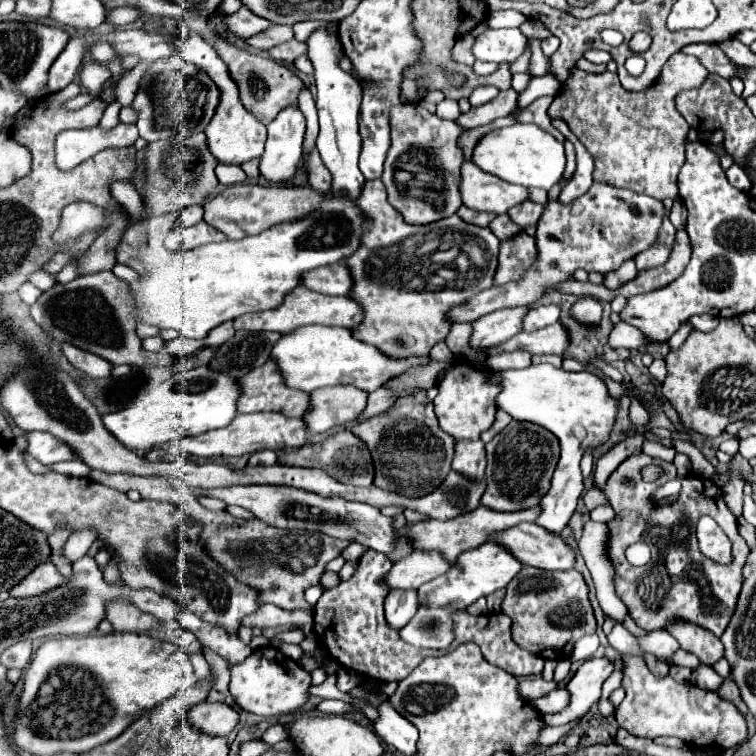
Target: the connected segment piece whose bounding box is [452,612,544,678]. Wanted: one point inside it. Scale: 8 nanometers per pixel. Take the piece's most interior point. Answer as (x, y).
(491, 632)

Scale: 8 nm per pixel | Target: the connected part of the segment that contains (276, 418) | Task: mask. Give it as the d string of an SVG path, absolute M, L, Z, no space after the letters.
M258 412L258 414L238 414L232 424L204 432L200 436L188 436L180 440L180 448L188 454L210 458L210 456L242 456L254 454L258 450L278 450L284 446L300 446L308 438L306 426L300 418L286 418L278 412Z

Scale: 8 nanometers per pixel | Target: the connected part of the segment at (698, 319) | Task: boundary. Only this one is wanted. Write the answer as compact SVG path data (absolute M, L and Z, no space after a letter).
M710 314L692 316L692 318L690 318L690 324L692 324L696 330L702 330L702 332L710 332L712 328L716 328L716 324L718 324L718 318L714 318L714 316L710 316Z

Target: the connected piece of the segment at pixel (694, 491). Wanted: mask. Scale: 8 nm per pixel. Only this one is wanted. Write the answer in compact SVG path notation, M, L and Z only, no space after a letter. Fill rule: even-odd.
M632 454L628 456L608 478L606 482L606 498L612 504L616 518L608 522L608 558L616 564L616 594L626 604L630 618L644 630L660 630L672 618L690 620L708 628L716 636L722 636L724 628L730 622L730 616L736 606L736 598L740 594L742 584L742 566L750 552L748 544L736 530L736 518L728 510L722 500L722 490L708 478L702 476L684 476L680 498L672 504L660 506L650 496L658 490L666 480L676 478L674 462L664 462L660 458L652 458L646 454ZM646 464L660 464L664 468L664 476L658 482L644 482L640 476L640 468ZM630 480L636 486L626 486L624 482ZM700 516L712 516L726 536L732 542L732 556L734 562L730 566L720 566L700 554L696 542L696 522ZM644 542L652 550L652 560L646 566L632 566L624 550L634 544ZM704 566L708 570L704 570ZM664 574L664 578L662 578Z

